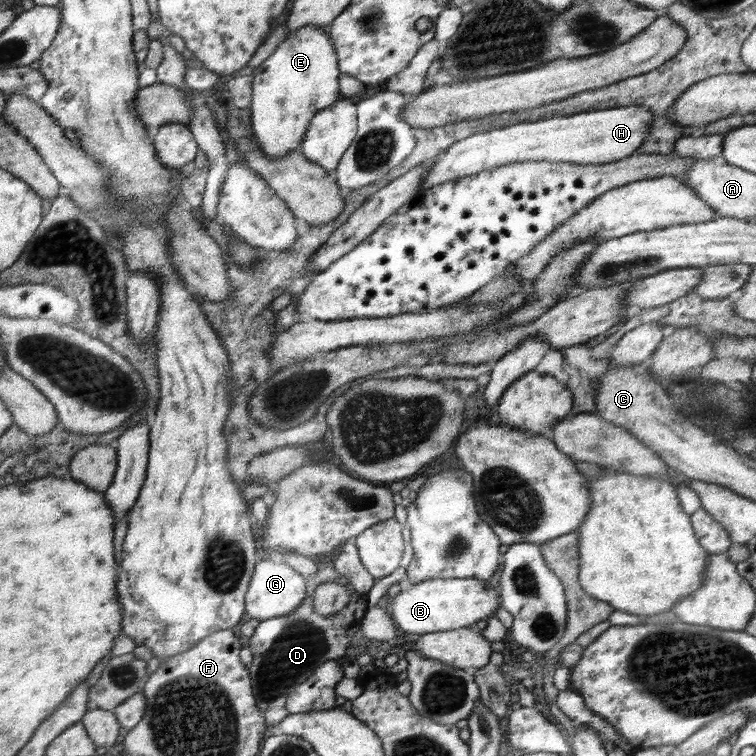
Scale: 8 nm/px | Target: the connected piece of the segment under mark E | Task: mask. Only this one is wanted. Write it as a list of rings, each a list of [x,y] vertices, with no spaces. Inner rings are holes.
[[[307,24],[286,37],[272,56],[253,73],[251,124],[253,135],[266,156],[277,160],[291,150],[297,150],[307,134],[315,114],[332,107],[338,94],[338,66],[336,48],[326,27]]]

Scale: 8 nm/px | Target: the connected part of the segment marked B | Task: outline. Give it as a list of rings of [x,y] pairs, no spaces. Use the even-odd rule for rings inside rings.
[[[430,578],[418,584],[409,584],[406,580],[400,583],[402,591],[390,602],[390,616],[395,626],[404,634],[425,635],[431,632],[456,630],[464,626],[472,626],[478,620],[488,618],[498,610],[498,591],[491,587],[489,580],[480,579],[438,579]]]

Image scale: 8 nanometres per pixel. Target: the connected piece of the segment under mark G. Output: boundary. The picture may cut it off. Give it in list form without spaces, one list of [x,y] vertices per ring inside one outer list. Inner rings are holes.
[[[271,558],[257,564],[257,570],[249,584],[246,595],[247,613],[249,618],[259,621],[274,619],[275,617],[291,614],[297,610],[307,596],[307,578],[289,564],[280,563]]]

